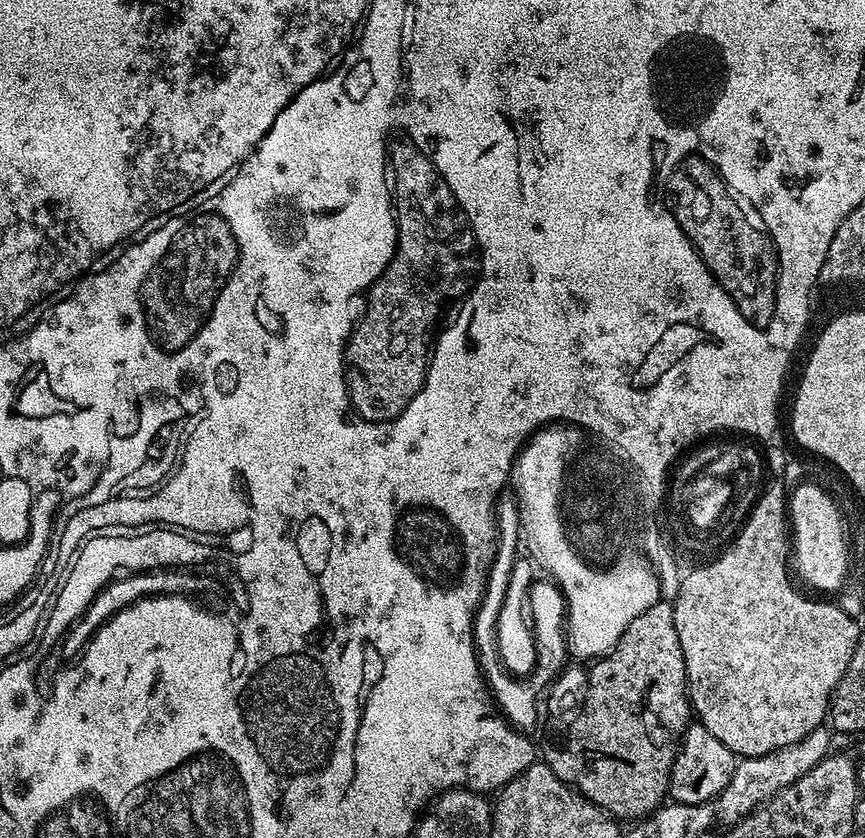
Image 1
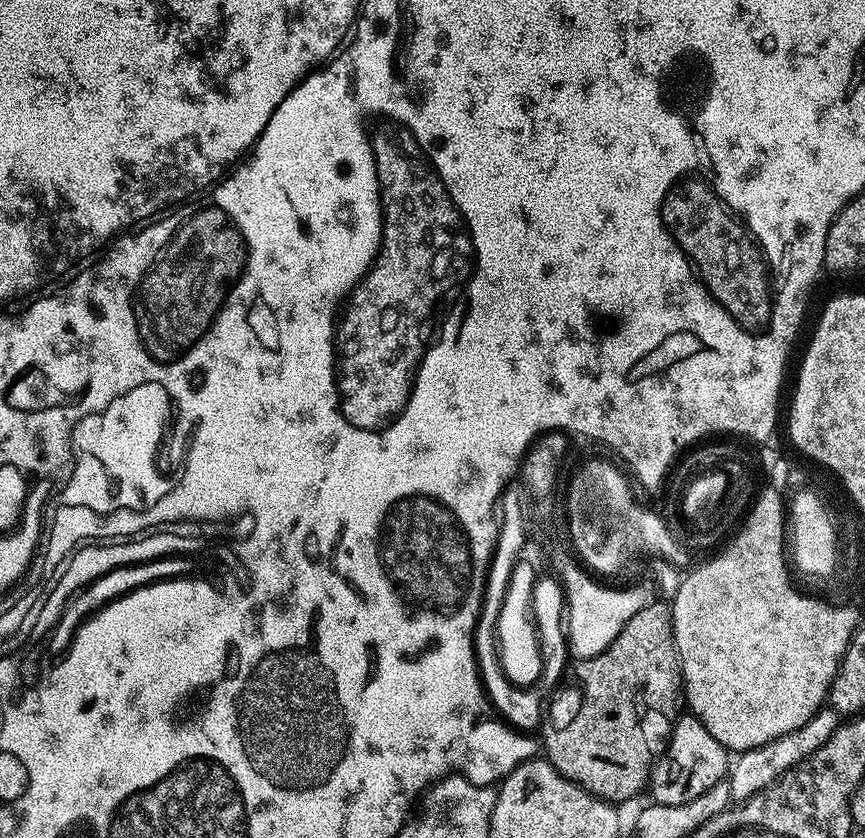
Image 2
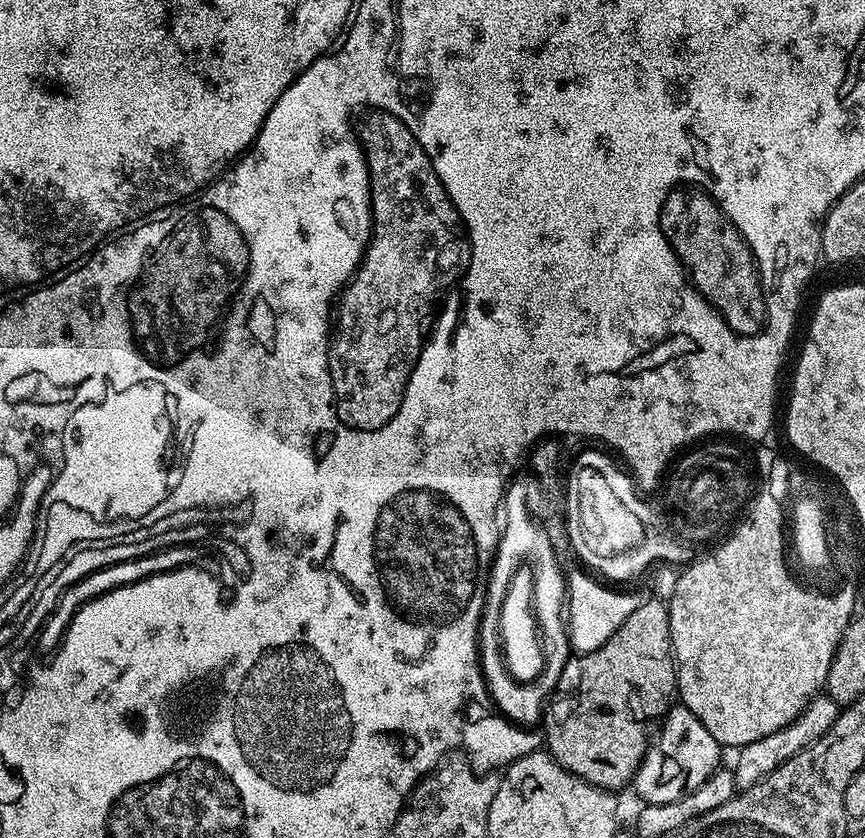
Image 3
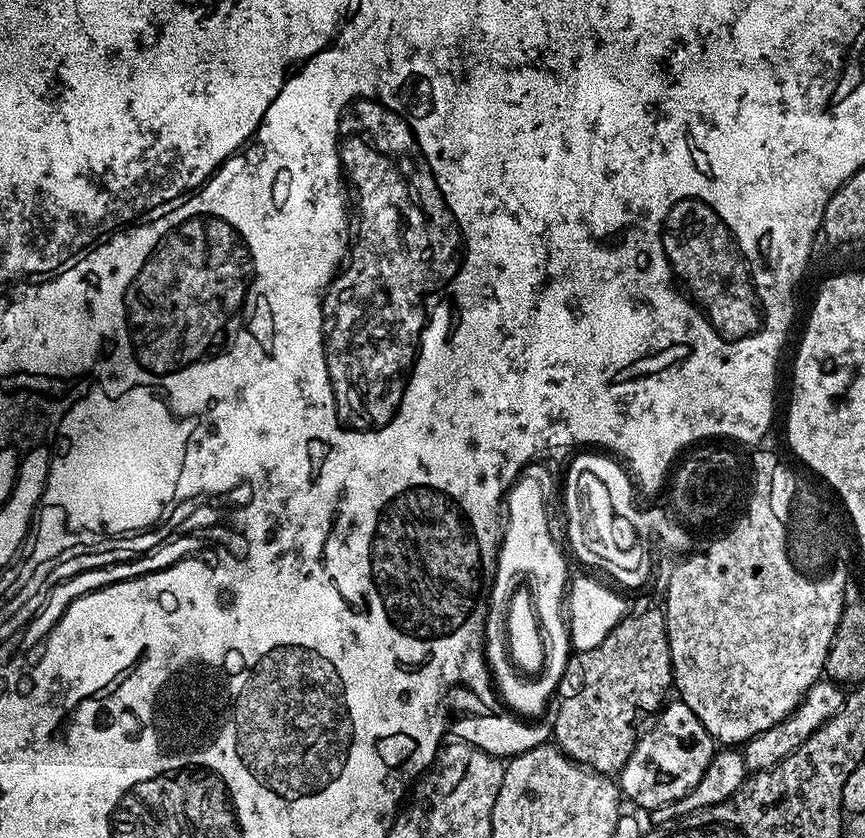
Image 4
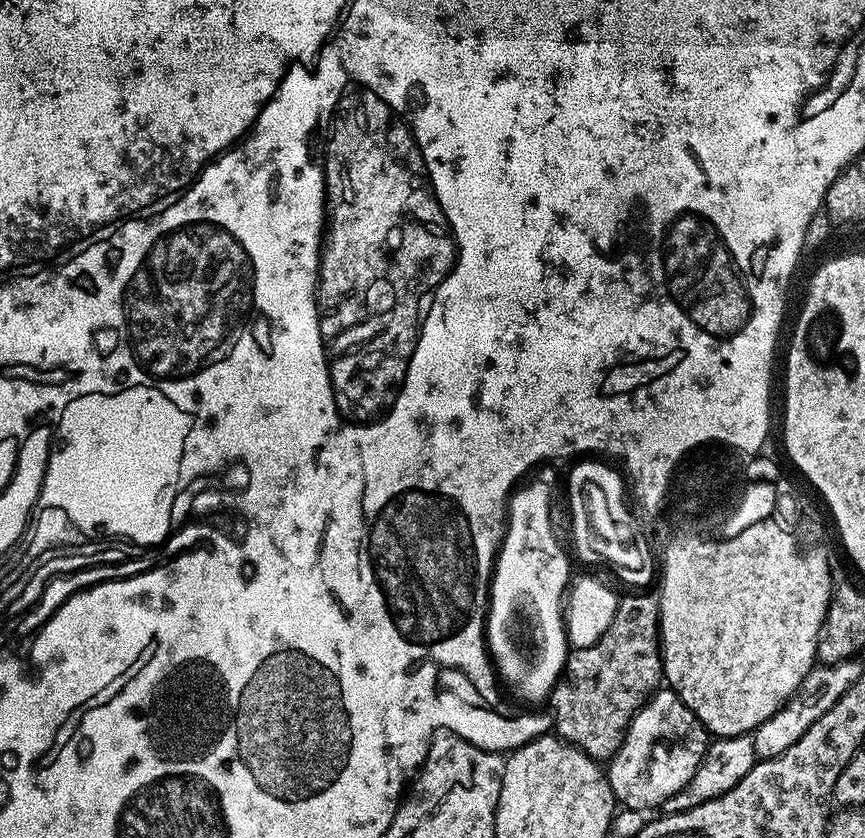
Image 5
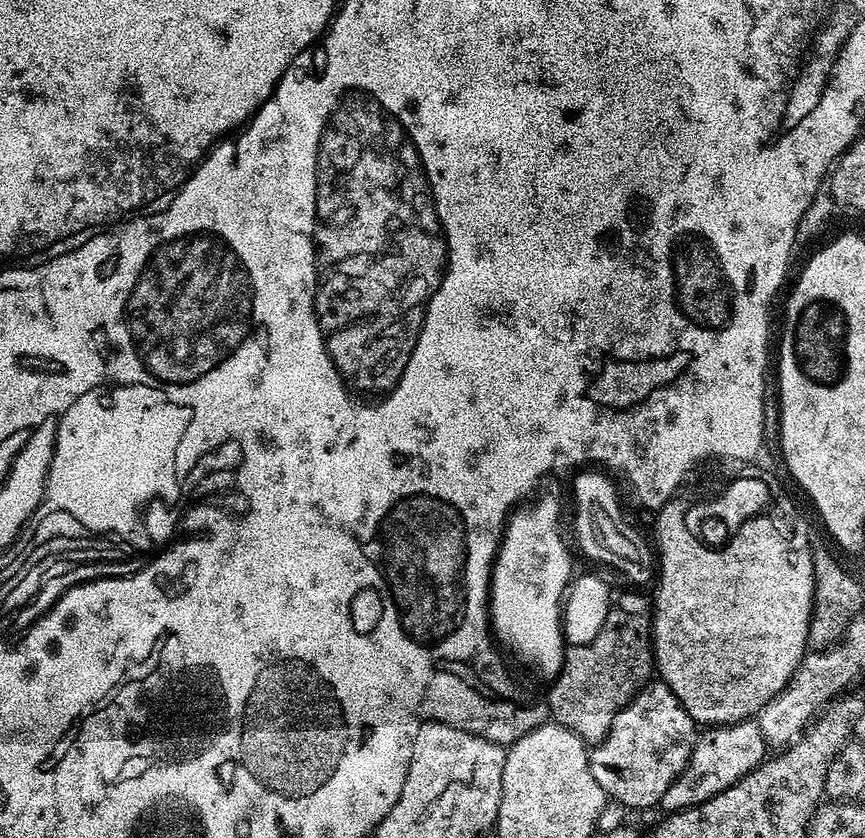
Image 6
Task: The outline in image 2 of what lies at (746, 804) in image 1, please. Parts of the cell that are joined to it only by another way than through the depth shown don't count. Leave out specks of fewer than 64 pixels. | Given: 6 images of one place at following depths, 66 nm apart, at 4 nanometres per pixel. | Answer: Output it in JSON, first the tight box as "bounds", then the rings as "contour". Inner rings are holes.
{"bounds":[726,706,841,801],"contour":[[[825,706],[813,714],[810,722],[806,722],[806,726],[802,726],[782,738],[774,738],[774,742],[766,742],[766,746],[758,746],[739,753],[731,761],[730,771],[726,777],[733,801],[749,800],[755,792],[761,792],[764,788],[775,784],[782,774],[792,771],[810,754],[814,754],[814,750],[818,750],[818,746],[826,746],[826,742],[830,742],[830,734],[834,734],[834,730],[841,723],[841,717],[835,710],[830,706]]]}

